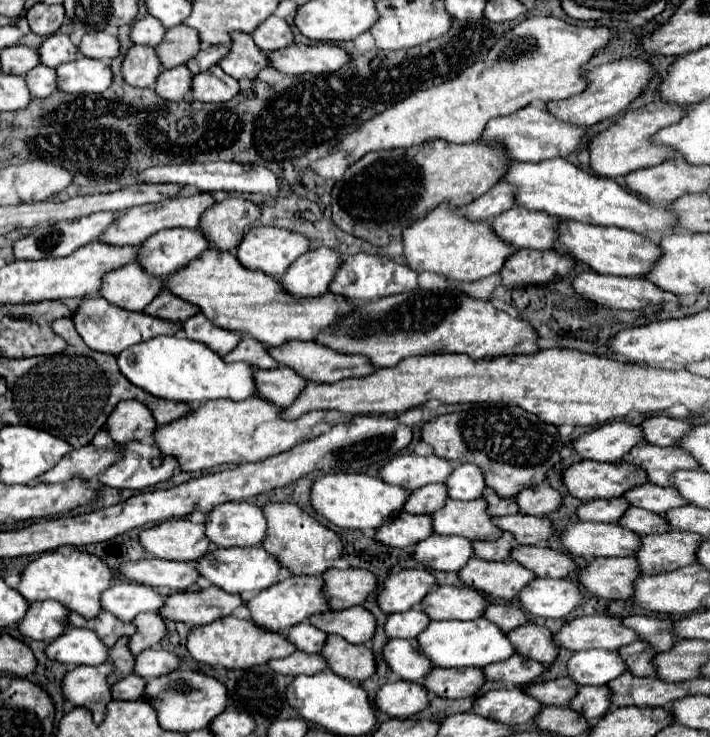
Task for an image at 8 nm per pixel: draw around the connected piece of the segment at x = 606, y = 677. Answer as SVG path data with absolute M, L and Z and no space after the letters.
M582 650L568 662L568 674L580 686L602 686L626 672L628 666L618 652L610 650Z

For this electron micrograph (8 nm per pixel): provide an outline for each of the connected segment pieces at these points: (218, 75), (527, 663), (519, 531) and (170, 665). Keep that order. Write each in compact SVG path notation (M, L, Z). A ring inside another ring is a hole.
M220 66L208 72L196 74L192 84L192 96L200 102L228 102L240 92L240 84L228 76Z
M514 654L508 660L486 666L484 674L488 680L502 680L514 686L526 686L532 684L536 678L540 678L548 668L550 664L542 664L538 660Z
M514 514L496 518L496 526L514 534L516 544L540 544L554 534L554 526L546 516Z
M150 648L136 656L136 674L150 680L156 676L164 676L180 666L180 658L174 652L162 648Z

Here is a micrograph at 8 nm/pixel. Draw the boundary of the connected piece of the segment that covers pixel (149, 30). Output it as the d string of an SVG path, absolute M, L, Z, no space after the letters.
M144 16L132 24L132 34L130 38L136 44L146 44L146 46L158 46L164 40L166 28L156 20L154 16Z

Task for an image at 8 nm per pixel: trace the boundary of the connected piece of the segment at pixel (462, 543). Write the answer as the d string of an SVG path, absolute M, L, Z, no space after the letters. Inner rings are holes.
M430 536L416 544L414 558L428 570L458 572L474 556L472 540L464 536Z

